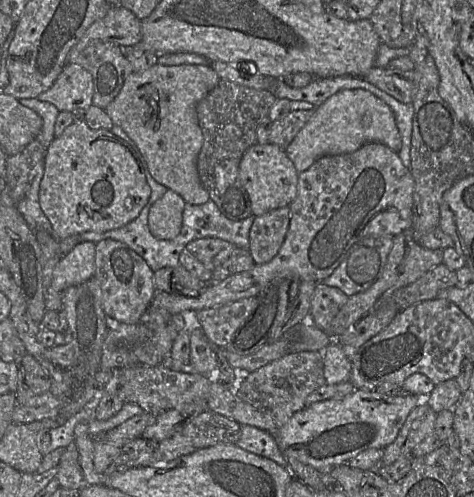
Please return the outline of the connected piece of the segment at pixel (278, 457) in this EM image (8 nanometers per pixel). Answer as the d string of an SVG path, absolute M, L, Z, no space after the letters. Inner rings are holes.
M240 426L241 435L235 443L236 446L253 454L268 458L282 467L287 467L287 461L275 437L254 426Z

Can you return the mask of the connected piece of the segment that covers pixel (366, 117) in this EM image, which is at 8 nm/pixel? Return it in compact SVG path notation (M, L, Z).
M367 90L340 91L314 109L312 117L284 150L298 173L320 157L350 154L371 142L381 143L397 153L401 149L402 139L393 111Z

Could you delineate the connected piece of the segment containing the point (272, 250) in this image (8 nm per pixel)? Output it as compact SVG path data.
M289 206L256 216L249 233L249 251L255 264L269 262L281 248L290 223Z

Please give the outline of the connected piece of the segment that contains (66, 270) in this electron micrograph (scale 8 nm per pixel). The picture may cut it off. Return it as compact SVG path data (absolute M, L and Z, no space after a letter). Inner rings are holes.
M81 242L62 257L53 271L53 288L62 293L70 286L79 285L95 274L96 244Z

